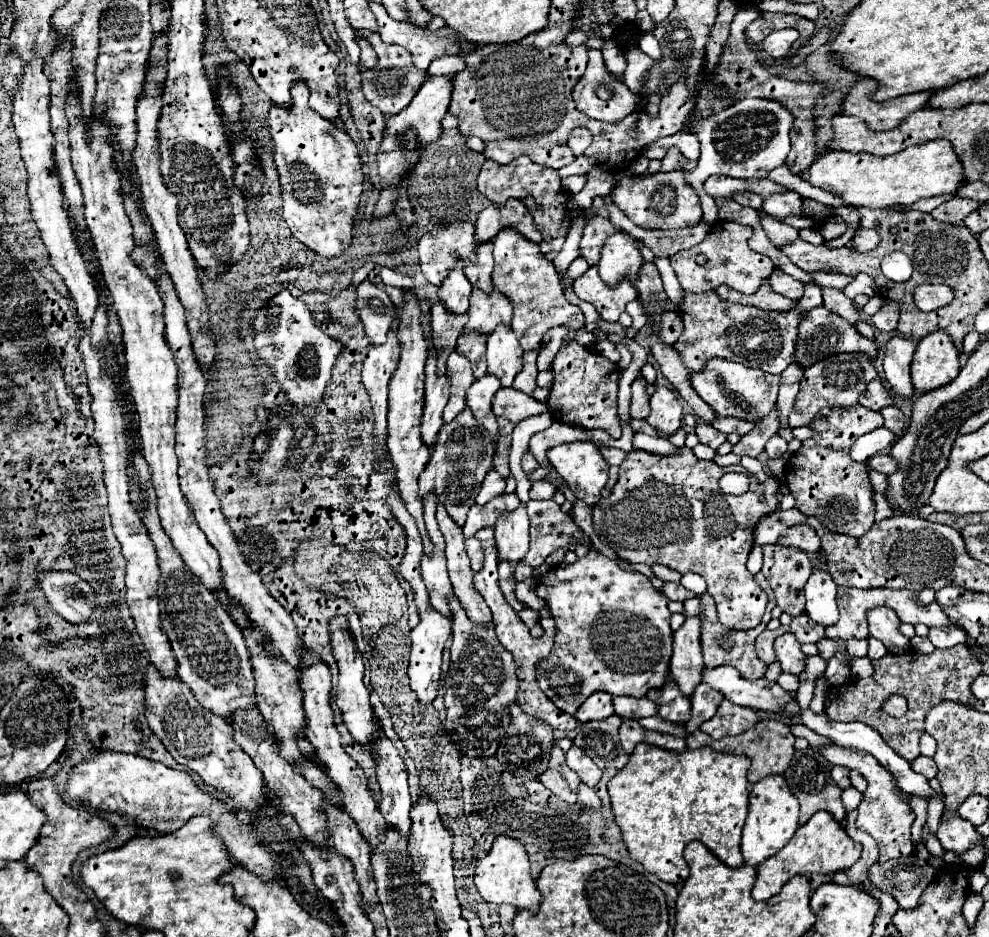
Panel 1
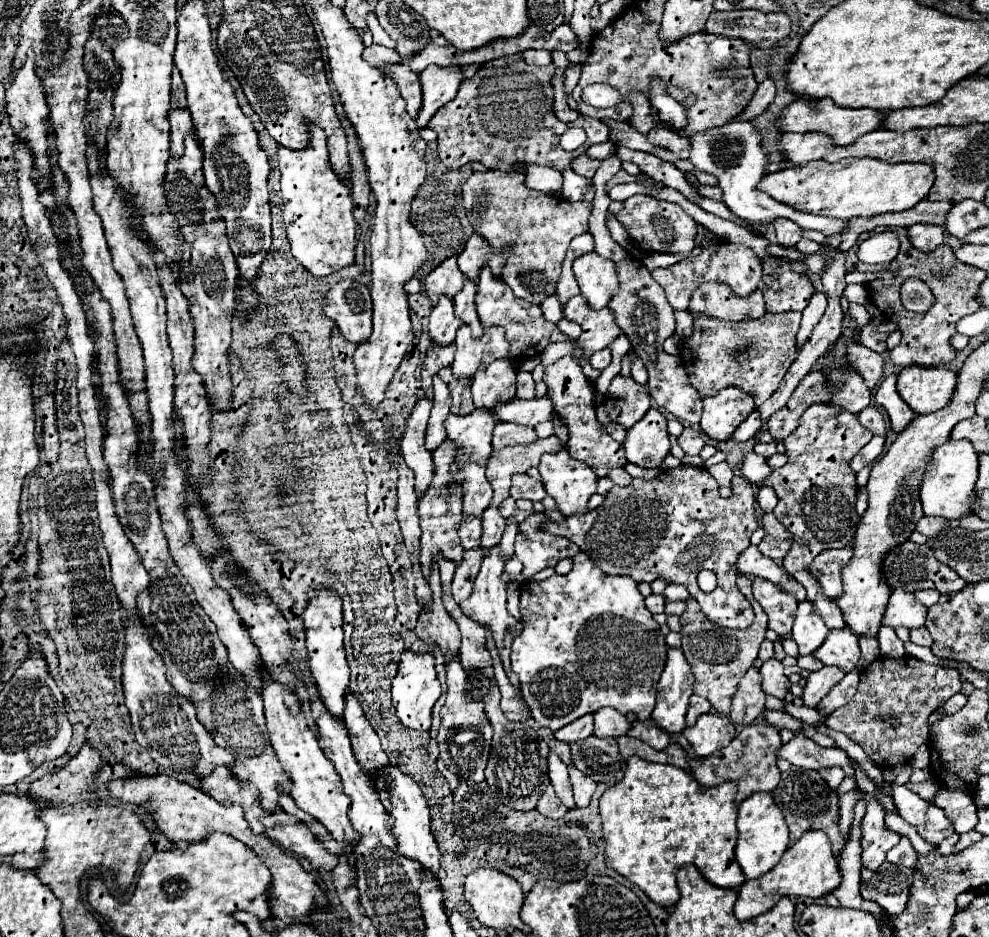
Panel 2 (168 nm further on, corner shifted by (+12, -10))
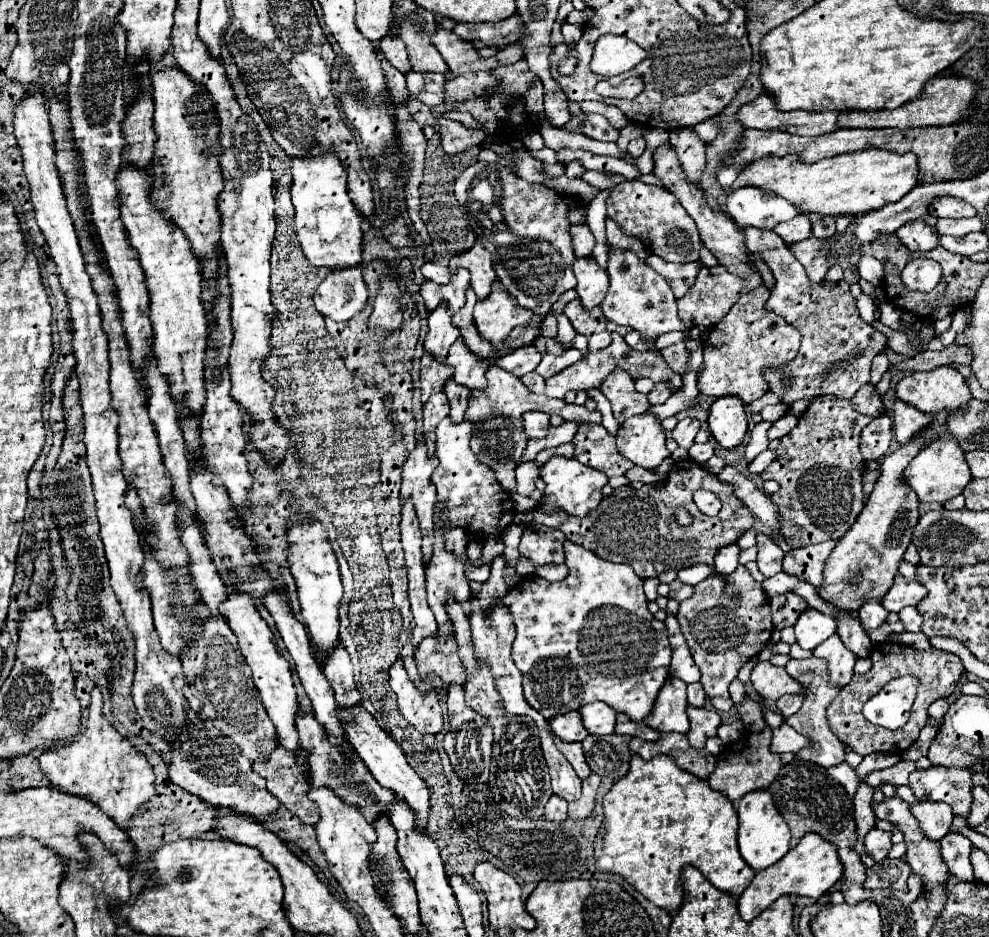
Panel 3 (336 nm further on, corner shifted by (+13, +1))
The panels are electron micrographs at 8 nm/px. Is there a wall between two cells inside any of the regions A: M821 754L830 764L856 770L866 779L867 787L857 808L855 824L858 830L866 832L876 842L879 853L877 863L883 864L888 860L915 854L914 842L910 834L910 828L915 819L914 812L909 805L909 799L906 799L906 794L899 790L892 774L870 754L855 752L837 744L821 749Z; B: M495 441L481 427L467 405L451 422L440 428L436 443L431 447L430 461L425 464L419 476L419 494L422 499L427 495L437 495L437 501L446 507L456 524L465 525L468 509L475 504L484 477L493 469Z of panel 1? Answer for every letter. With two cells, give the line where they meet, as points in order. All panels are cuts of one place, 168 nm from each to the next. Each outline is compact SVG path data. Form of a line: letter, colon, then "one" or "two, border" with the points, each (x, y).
A: one
B: one

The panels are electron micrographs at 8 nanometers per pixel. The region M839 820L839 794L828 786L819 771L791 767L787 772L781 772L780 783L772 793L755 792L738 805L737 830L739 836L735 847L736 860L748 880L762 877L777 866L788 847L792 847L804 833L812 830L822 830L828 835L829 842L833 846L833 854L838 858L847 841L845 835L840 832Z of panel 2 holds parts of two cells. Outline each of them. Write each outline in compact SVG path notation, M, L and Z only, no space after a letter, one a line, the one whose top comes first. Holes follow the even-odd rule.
M791 767L787 772L781 772L781 779L778 786L771 793L774 802L784 814L785 822L789 828L789 847L804 835L812 830L822 830L828 835L829 842L833 846L833 854L840 857L847 838L841 834L839 829L839 794L832 790L827 782L822 779L819 771Z
M755 792L738 805L737 830L739 833L735 847L735 857L745 878L753 880L762 877L777 866L789 847L789 828L784 814L768 792Z

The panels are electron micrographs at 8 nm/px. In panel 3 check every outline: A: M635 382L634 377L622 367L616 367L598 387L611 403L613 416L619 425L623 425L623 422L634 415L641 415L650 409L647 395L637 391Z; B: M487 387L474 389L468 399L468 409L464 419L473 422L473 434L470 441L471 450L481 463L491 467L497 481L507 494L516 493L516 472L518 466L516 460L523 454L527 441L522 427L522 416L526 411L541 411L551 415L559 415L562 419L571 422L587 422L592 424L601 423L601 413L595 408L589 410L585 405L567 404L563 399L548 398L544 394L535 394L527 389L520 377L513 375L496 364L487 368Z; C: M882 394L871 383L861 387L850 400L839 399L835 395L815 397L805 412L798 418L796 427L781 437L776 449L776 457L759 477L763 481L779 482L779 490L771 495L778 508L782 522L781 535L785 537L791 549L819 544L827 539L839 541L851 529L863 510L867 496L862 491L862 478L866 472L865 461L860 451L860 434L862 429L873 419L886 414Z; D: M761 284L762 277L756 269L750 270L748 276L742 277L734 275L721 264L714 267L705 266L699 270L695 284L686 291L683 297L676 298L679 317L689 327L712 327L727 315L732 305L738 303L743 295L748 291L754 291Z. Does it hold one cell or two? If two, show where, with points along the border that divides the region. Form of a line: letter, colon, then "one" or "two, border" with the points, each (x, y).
A: one
B: one
C: two, border (850, 400), (850, 406), (854, 410), (873, 417)
D: one

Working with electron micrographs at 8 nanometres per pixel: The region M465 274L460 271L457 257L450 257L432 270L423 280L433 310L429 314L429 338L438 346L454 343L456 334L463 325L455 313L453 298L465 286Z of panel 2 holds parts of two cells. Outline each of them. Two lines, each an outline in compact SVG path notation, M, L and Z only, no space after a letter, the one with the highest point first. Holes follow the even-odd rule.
M450 257L426 276L423 280L423 291L431 300L432 306L436 307L440 295L447 295L447 298L453 300L465 286L466 279L465 274L460 271L457 257Z
M440 295L437 306L429 314L429 338L438 346L449 346L454 343L456 334L463 325L455 313L453 300L447 295Z

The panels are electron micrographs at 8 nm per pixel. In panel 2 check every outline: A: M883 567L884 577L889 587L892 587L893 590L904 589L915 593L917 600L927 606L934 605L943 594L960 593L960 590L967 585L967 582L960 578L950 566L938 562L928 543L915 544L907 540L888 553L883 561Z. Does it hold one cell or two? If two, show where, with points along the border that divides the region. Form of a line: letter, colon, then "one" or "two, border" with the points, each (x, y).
A: two, border (915, 593), (918, 589), (932, 588), (941, 594)

